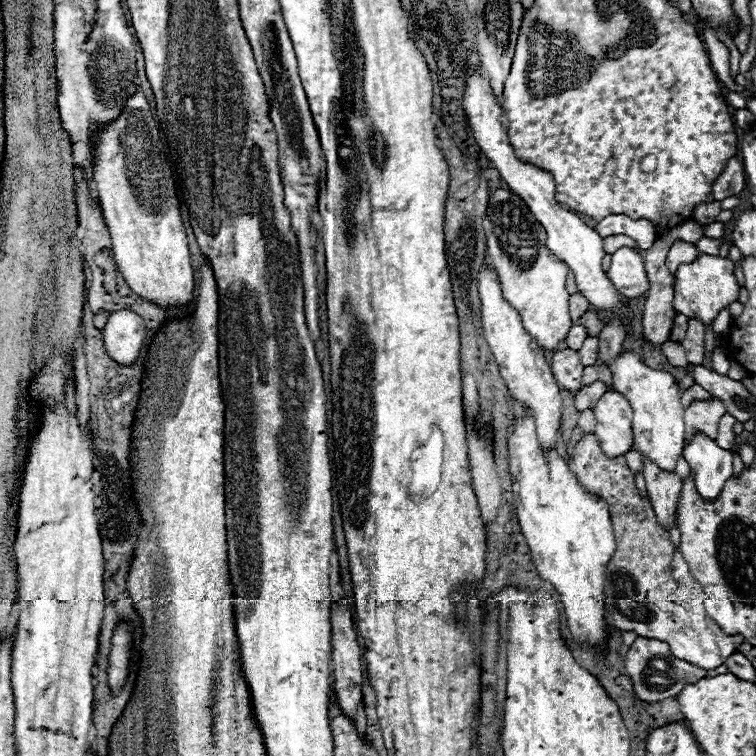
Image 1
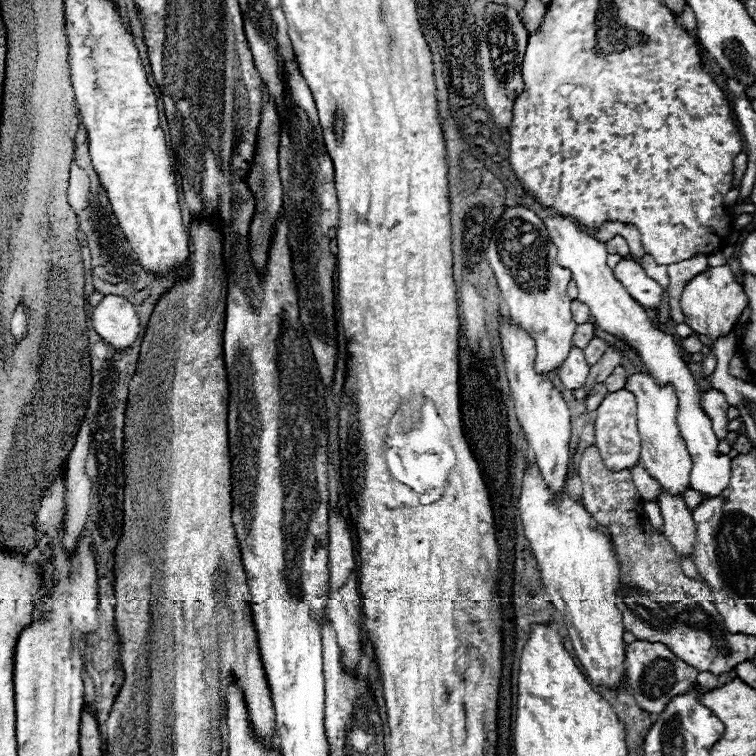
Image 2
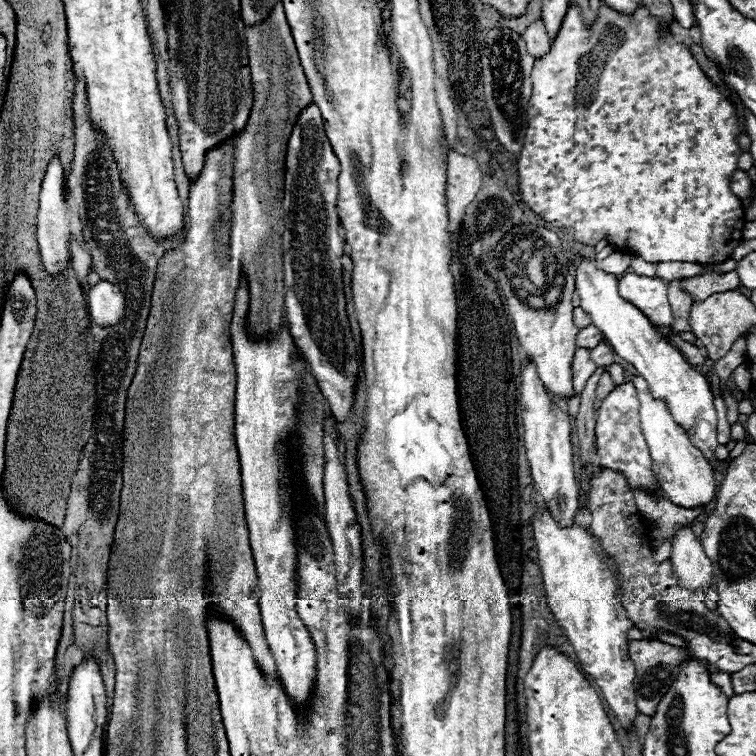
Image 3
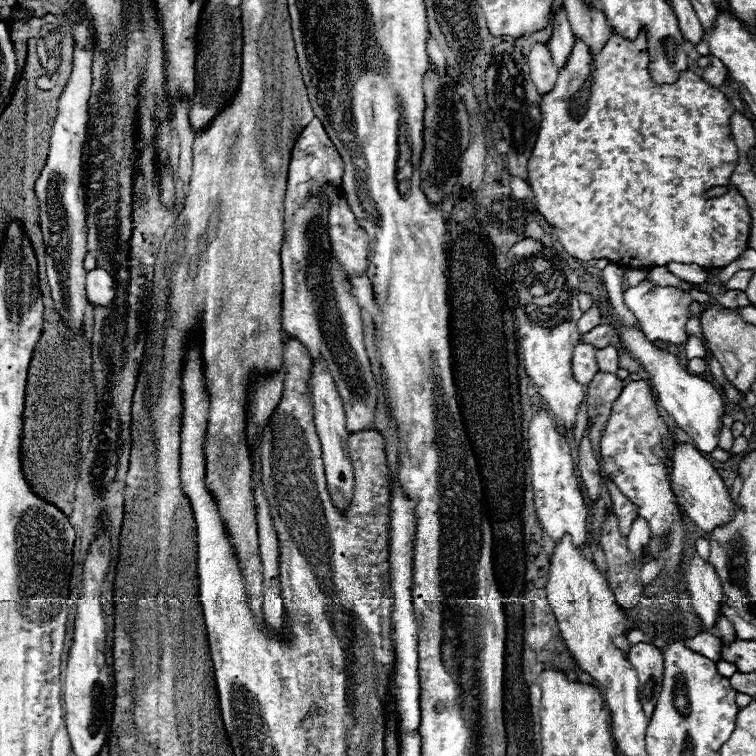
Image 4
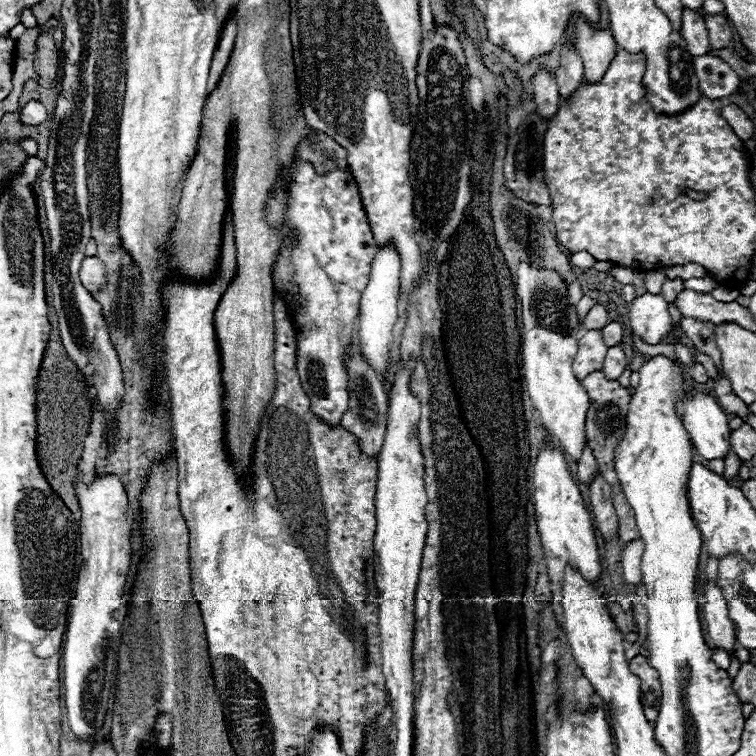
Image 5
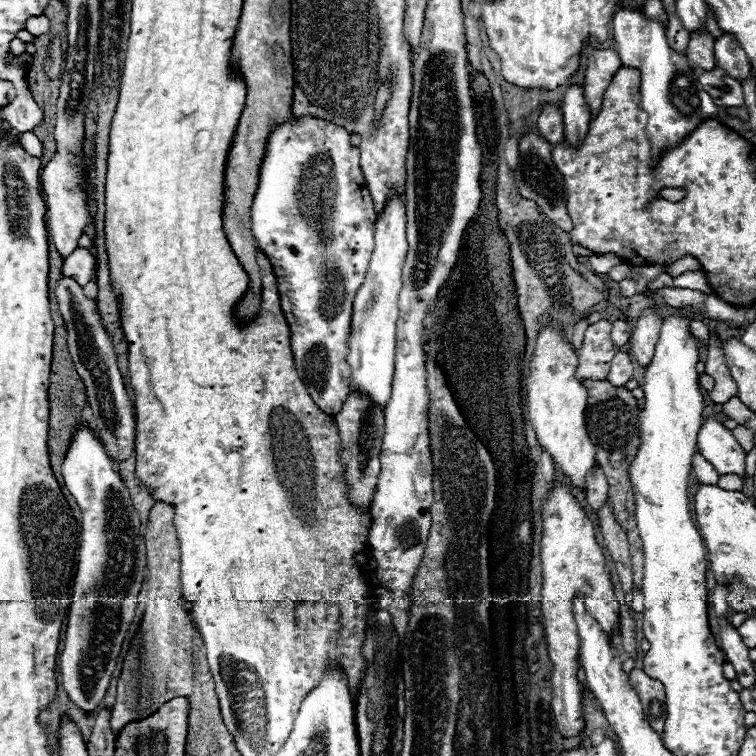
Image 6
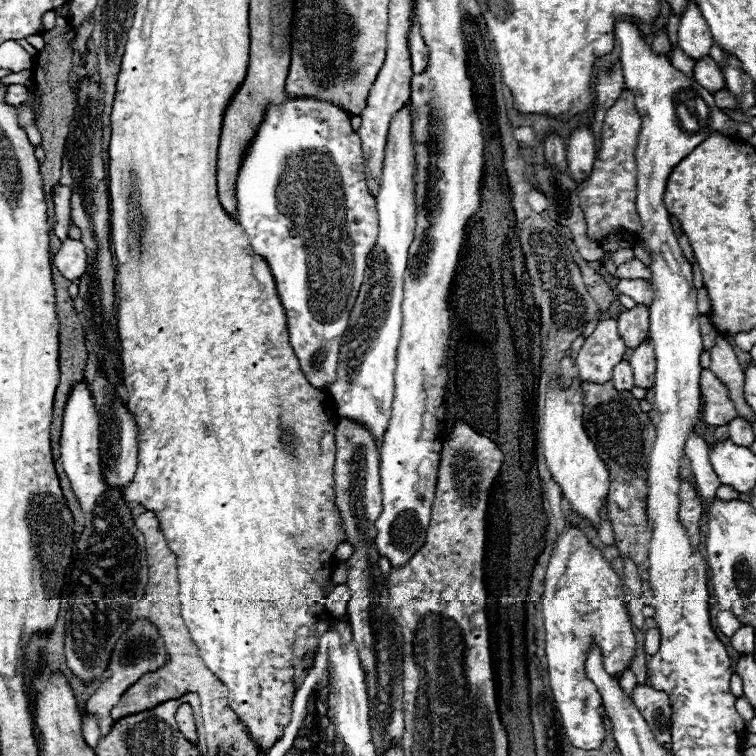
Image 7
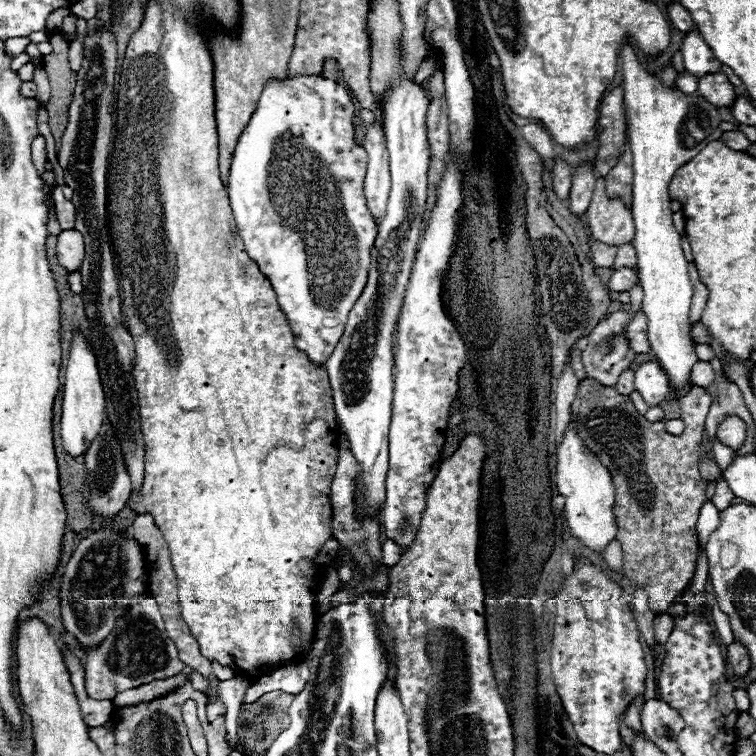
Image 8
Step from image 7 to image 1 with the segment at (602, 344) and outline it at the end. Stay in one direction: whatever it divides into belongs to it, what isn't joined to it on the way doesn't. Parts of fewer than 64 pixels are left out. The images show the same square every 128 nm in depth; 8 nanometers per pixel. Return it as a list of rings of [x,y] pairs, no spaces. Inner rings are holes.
[[[558,350],[554,352],[552,360],[550,360],[550,368],[552,368],[552,374],[558,382],[560,388],[564,390],[578,390],[582,384],[582,362],[580,362],[580,356],[576,350]]]

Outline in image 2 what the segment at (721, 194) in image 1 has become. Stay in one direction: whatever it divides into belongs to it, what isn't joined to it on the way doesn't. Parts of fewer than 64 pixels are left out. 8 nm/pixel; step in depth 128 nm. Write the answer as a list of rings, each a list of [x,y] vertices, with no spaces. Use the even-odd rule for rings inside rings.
[[[740,152],[734,158],[734,180],[732,180],[732,188],[738,188],[740,186],[740,180],[742,180],[744,172],[746,172],[746,162],[748,162],[748,158],[746,158],[744,152]]]

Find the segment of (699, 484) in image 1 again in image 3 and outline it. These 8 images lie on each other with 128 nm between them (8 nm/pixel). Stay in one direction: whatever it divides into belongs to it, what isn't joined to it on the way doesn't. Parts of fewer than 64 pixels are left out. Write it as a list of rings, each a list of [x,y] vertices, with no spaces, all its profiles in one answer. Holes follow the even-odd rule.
[[[574,254],[574,278],[576,278],[576,292],[580,296],[580,308],[584,308],[592,324],[598,326],[598,330],[606,336],[612,350],[628,360],[640,376],[648,382],[648,388],[654,398],[662,398],[668,402],[668,408],[674,416],[674,422],[682,426],[694,446],[702,450],[704,458],[716,466],[714,450],[718,446],[716,440],[716,424],[718,416],[714,410],[714,394],[706,382],[706,378],[696,372],[684,354],[674,348],[654,326],[652,322],[630,302],[626,302],[618,294],[618,282],[614,274],[604,272],[596,266],[596,260],[586,258],[582,254]]]

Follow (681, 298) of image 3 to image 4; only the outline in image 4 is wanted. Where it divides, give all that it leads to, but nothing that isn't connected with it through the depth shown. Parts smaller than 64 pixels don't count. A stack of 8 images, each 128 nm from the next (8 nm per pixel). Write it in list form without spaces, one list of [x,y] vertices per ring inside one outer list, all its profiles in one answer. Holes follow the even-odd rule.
[[[690,336],[688,342],[686,342],[686,358],[688,358],[688,360],[690,360],[690,358],[706,358],[706,348],[704,348],[704,344],[702,344],[698,338],[694,338],[694,336]]]

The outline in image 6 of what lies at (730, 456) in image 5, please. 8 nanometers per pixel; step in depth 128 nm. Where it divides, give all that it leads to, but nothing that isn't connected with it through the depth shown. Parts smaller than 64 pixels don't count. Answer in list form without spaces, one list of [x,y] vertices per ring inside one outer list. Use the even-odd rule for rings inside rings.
[[[722,474],[718,486],[722,486],[724,490],[742,490],[742,478],[738,474]]]

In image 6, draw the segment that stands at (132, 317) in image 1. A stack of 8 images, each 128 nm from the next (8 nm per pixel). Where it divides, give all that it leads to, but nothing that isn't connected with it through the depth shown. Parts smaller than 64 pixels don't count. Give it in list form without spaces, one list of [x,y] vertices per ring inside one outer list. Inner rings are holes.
[[[86,248],[74,250],[74,254],[70,254],[70,258],[66,258],[62,266],[62,274],[66,274],[68,278],[74,278],[80,286],[88,284],[94,272],[96,272],[96,258]]]

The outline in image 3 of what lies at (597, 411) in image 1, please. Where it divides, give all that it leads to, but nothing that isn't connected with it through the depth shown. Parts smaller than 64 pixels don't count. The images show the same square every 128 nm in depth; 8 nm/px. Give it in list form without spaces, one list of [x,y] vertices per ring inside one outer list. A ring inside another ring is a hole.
[[[632,382],[616,386],[602,402],[596,412],[596,448],[602,468],[610,468],[614,472],[622,472],[630,486],[642,486],[650,490],[658,490],[658,482],[652,472],[652,458],[640,428],[640,400]]]

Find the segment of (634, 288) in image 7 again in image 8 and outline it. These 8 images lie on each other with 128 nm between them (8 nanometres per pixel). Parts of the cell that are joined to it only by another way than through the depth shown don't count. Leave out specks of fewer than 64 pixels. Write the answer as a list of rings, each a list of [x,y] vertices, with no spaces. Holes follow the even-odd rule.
[[[622,268],[622,270],[612,272],[610,282],[608,282],[608,288],[614,290],[614,292],[630,292],[634,284],[636,284],[636,274],[634,274],[634,270]]]

